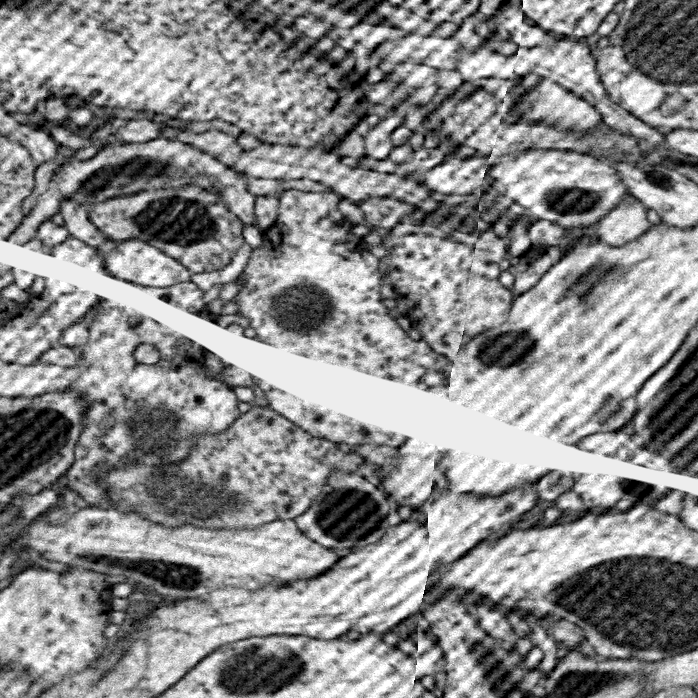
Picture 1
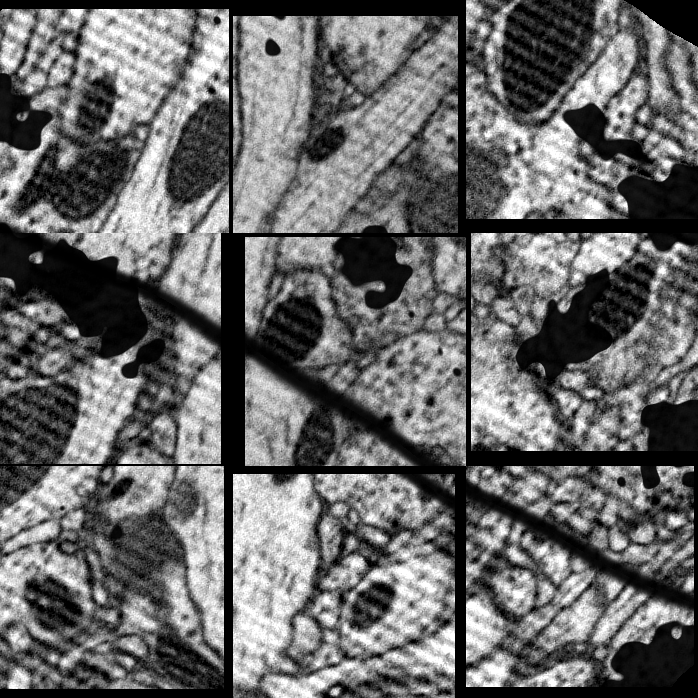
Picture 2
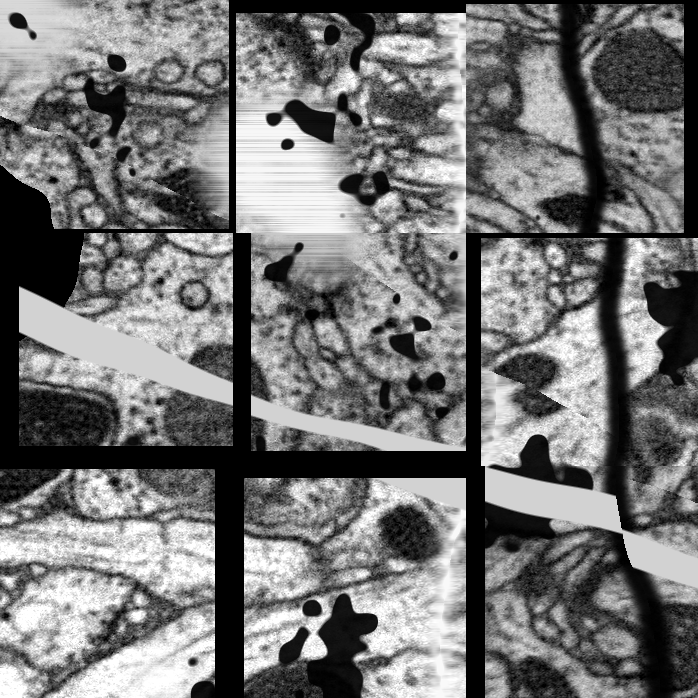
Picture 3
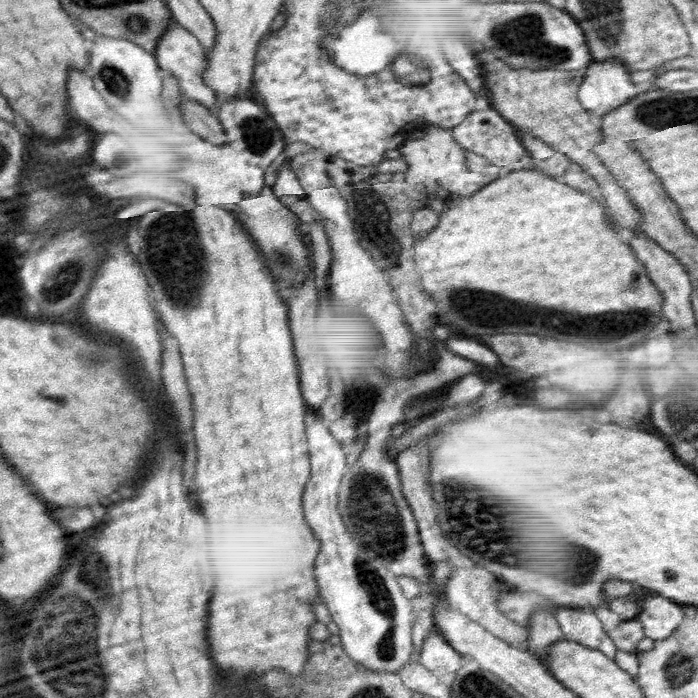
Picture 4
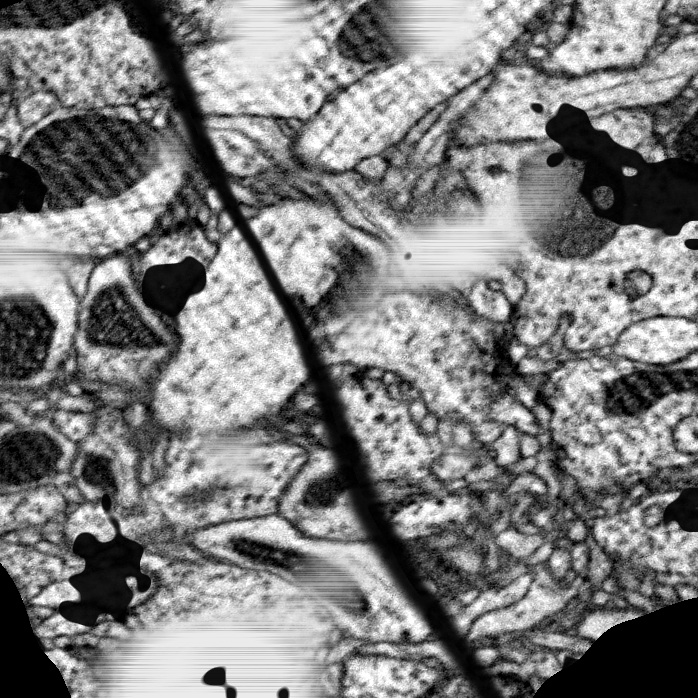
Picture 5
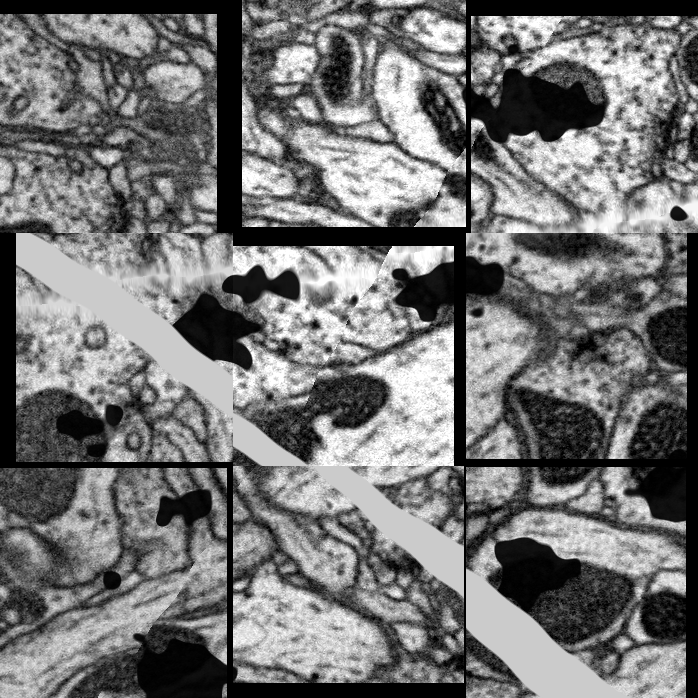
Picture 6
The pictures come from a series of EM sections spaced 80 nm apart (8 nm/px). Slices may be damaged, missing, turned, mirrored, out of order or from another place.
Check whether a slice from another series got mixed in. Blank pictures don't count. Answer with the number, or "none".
4

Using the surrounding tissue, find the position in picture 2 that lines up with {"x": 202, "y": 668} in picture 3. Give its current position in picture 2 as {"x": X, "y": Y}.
{"x": 254, "y": 117}

